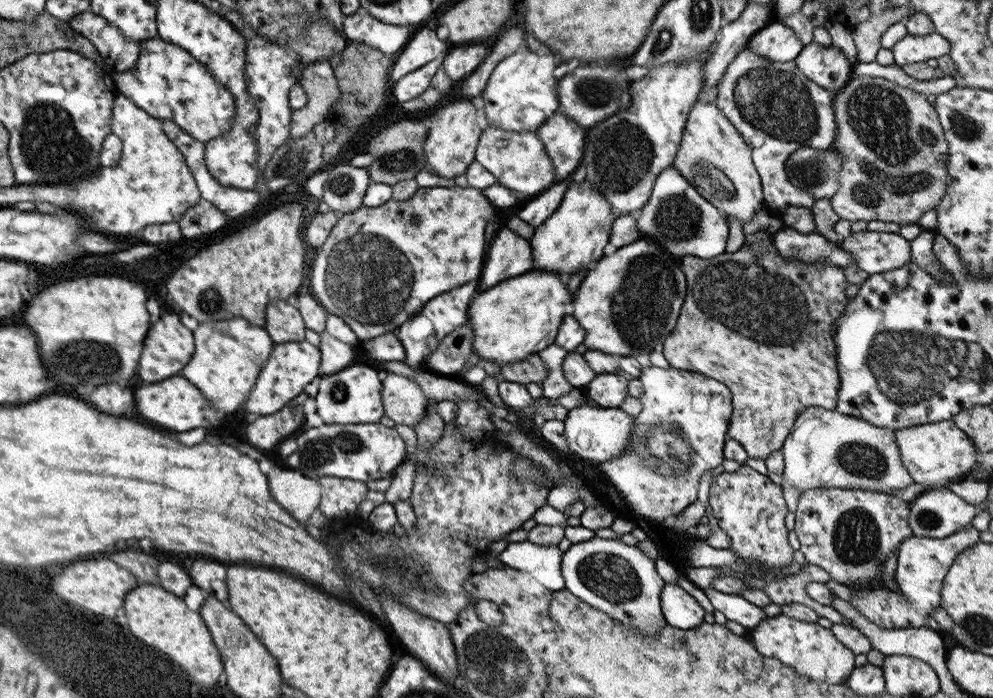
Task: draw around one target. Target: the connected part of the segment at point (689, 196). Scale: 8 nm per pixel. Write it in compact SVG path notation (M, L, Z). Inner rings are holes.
M673 166L656 178L653 194L637 216L637 227L642 237L653 241L667 253L682 257L714 258L725 252L728 241L726 215L704 200Z

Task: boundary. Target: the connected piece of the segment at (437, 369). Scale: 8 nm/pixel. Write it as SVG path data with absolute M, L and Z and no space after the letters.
M468 323L453 330L436 347L423 363L423 368L440 376L460 377L460 371L466 366L466 361L473 353L473 328Z

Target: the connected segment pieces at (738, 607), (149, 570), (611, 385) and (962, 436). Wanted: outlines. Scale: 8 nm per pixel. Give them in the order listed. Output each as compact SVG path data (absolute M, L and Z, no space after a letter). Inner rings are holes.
M712 587L704 589L704 593L716 611L724 614L726 619L742 625L748 631L766 618L763 608L748 602L742 595L724 594Z
M124 550L124 552L110 554L108 558L114 560L118 566L130 570L130 572L138 578L138 584L156 584L156 586L160 586L160 584L158 584L158 576L156 576L158 560L152 558L150 554Z
M618 373L597 374L583 390L596 405L620 409L622 402L629 396L628 381Z
M953 419L895 430L901 461L914 483L928 489L945 488L945 484L969 476L976 464L977 448L968 435L955 425Z

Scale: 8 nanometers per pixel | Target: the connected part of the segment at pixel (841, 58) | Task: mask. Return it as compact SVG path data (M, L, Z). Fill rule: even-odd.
M812 41L802 47L794 62L806 78L835 92L844 88L852 76L853 65L834 45L823 46Z

